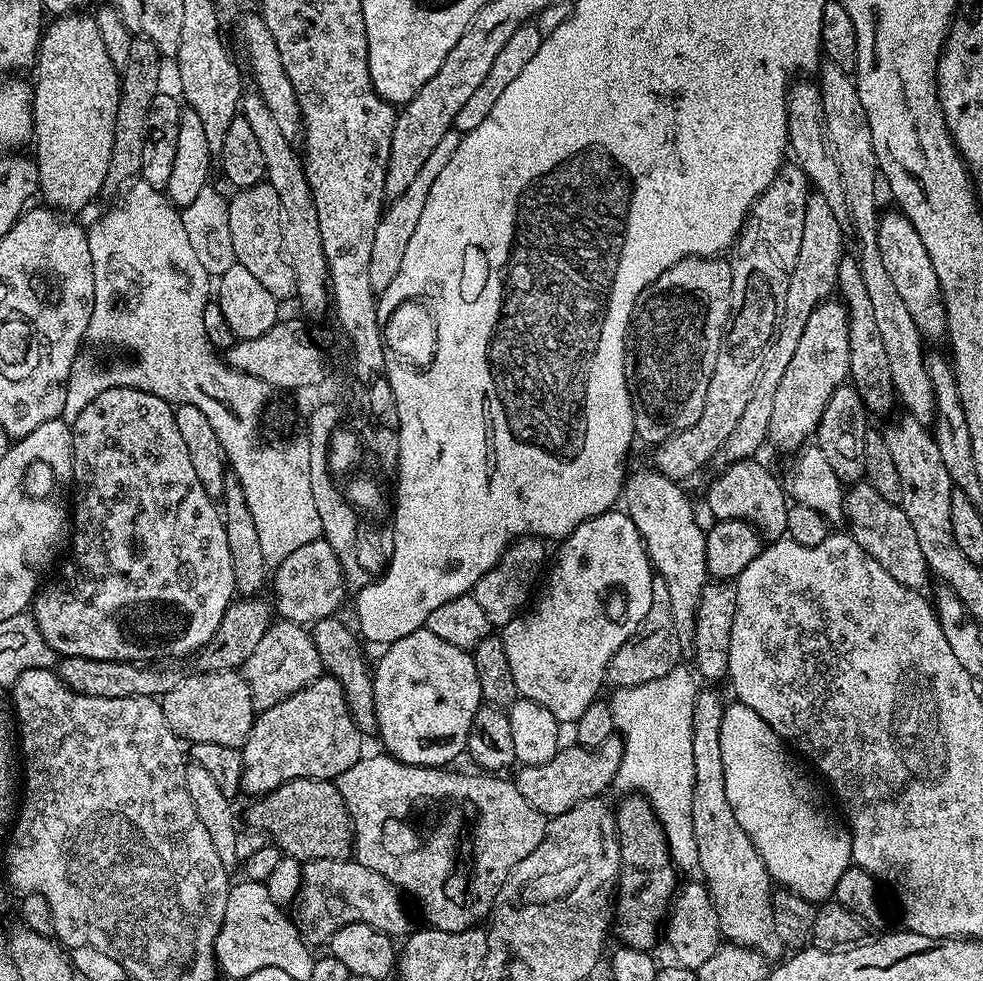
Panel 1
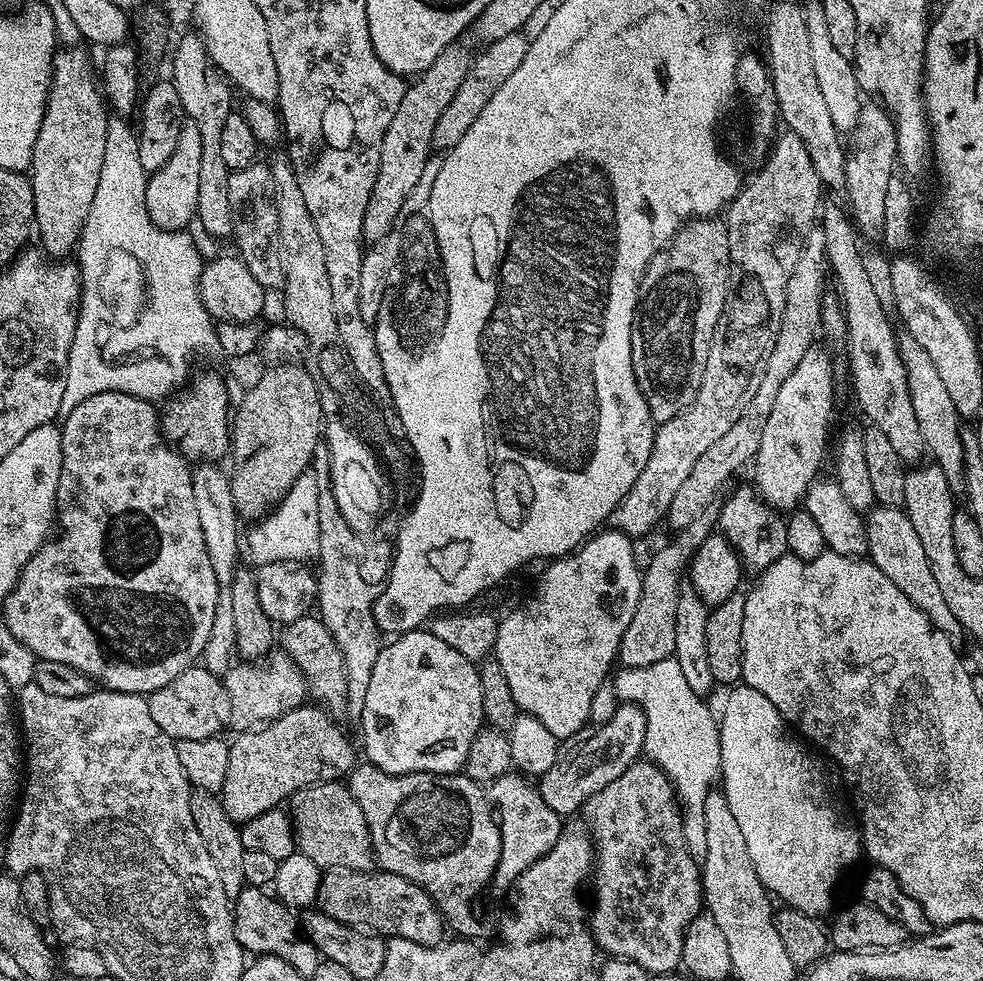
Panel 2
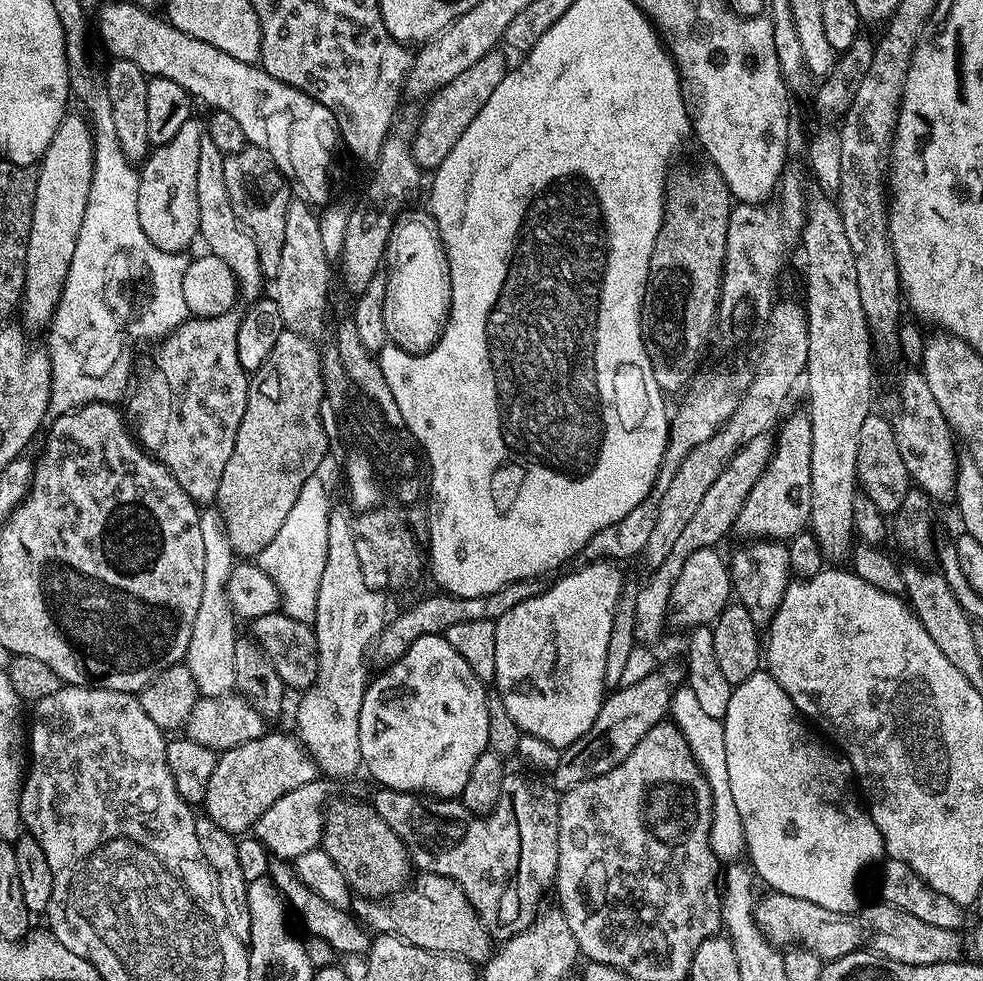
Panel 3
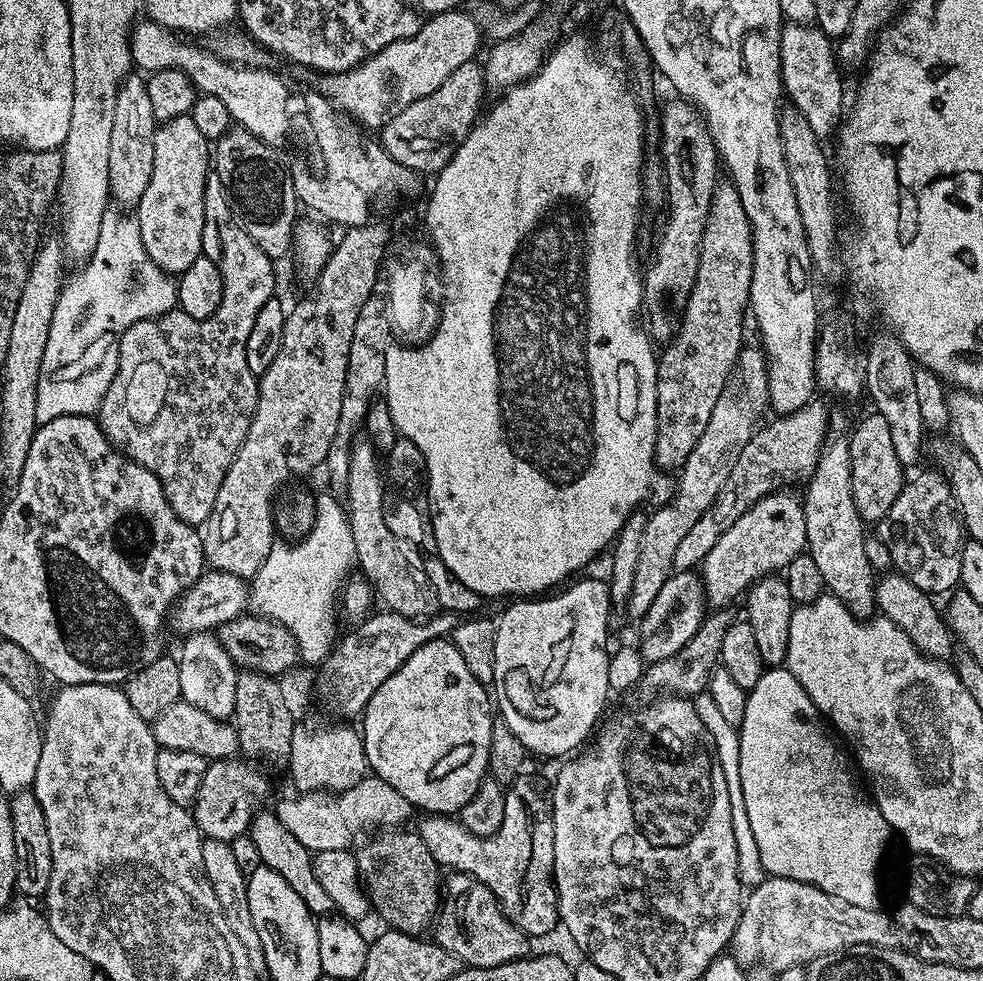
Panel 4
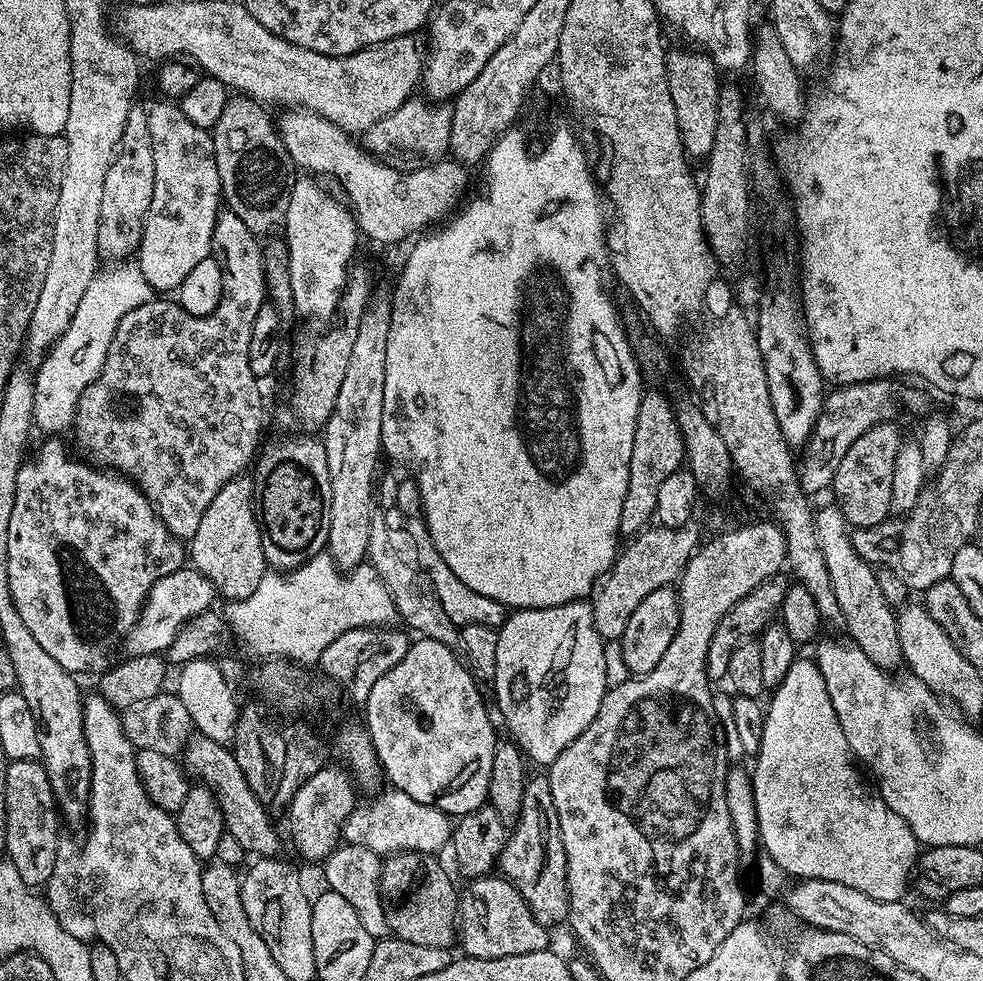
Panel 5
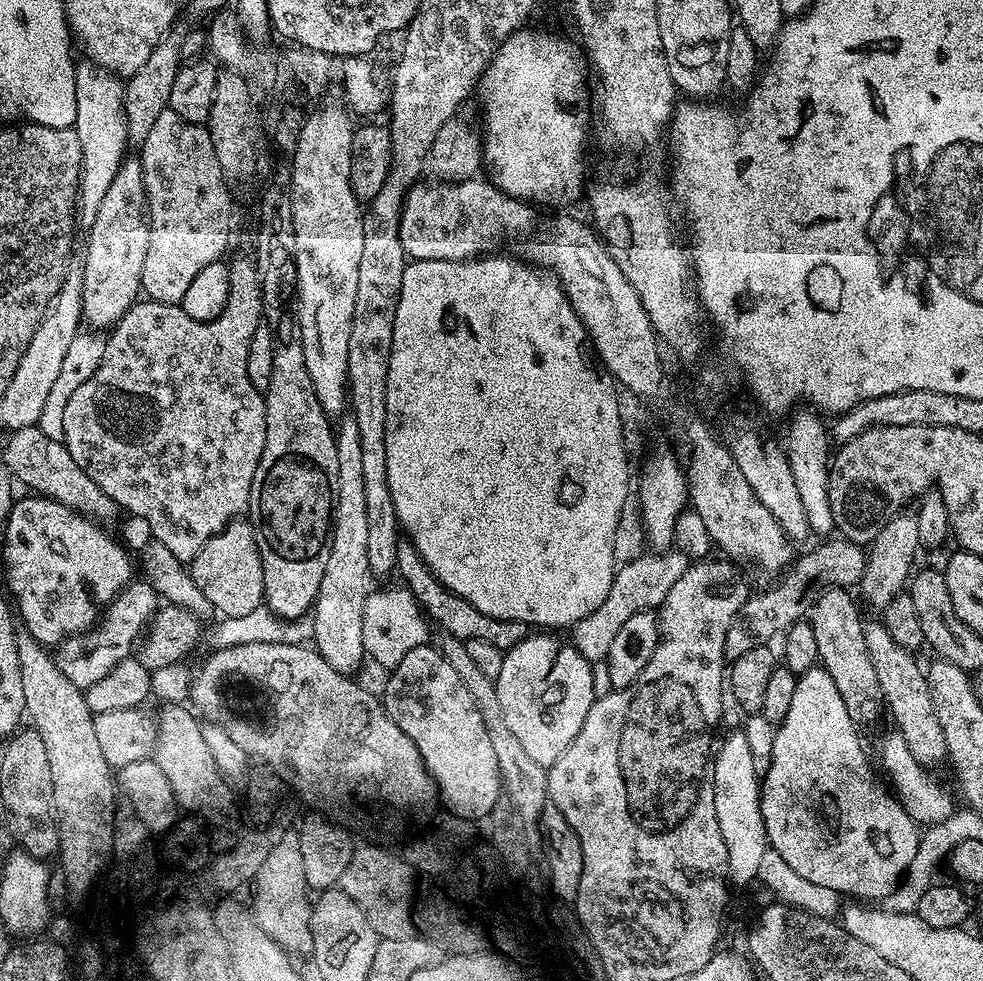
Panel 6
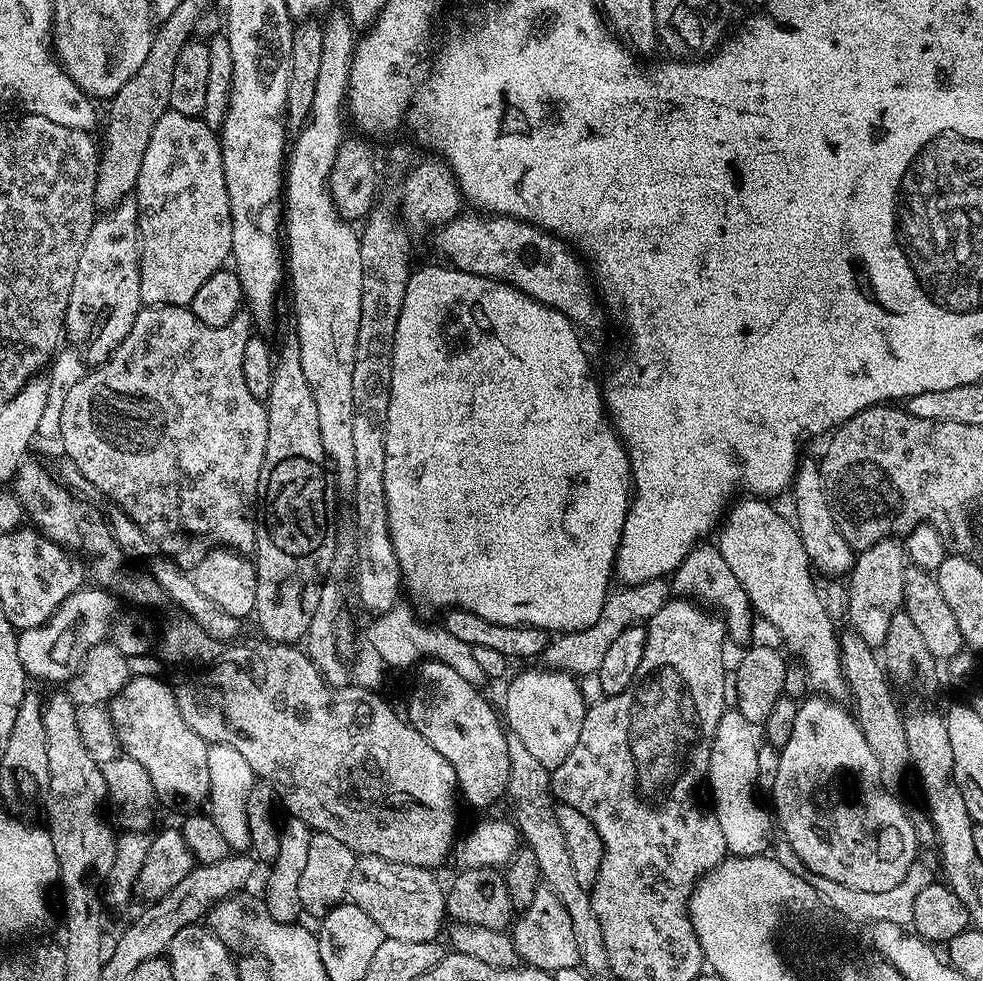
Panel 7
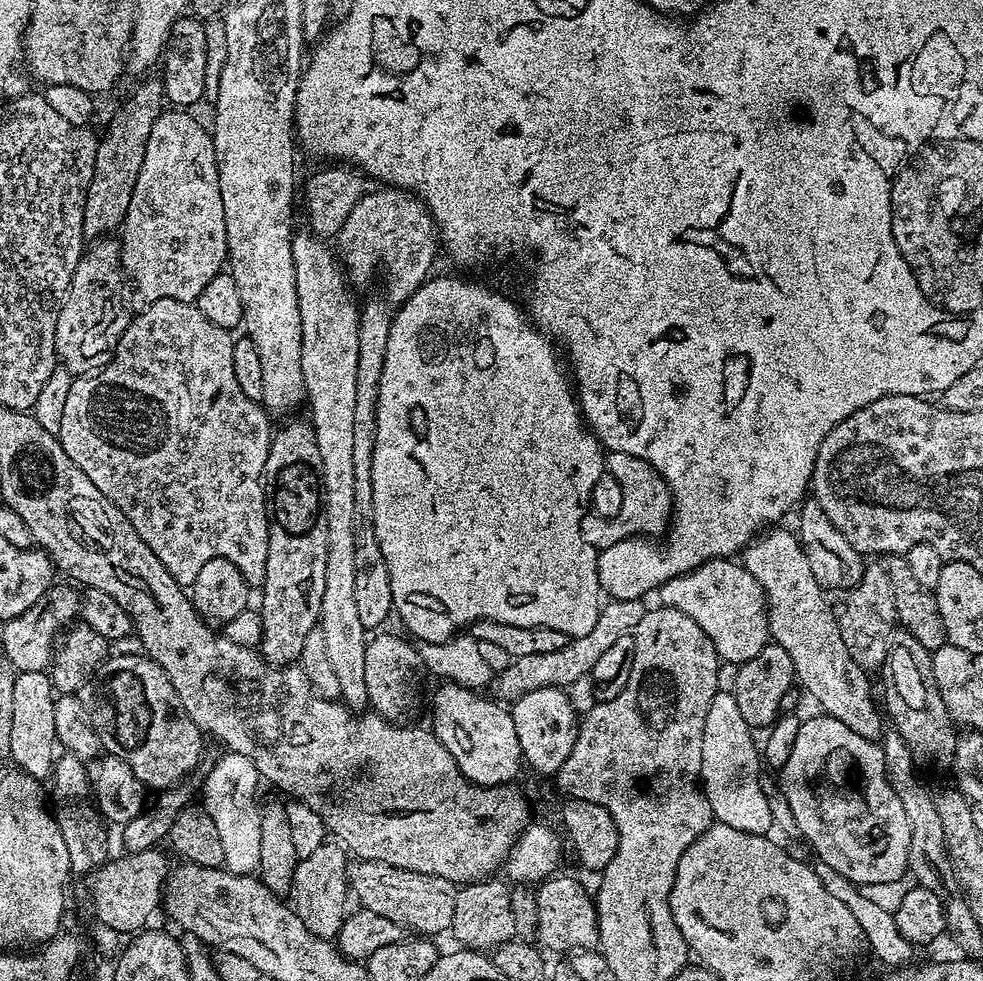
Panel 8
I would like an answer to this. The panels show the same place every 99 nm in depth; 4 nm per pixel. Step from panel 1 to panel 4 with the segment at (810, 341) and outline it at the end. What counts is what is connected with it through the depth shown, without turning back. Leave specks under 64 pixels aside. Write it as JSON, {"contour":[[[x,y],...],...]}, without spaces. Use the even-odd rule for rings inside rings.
{"contour":[[[792,490],[771,492],[769,496],[763,496],[761,500],[751,504],[746,514],[742,514],[742,518],[738,518],[738,522],[734,522],[734,526],[730,526],[730,530],[726,530],[726,534],[722,534],[718,542],[714,542],[710,554],[706,554],[702,565],[704,598],[713,609],[723,609],[732,604],[731,600],[739,601],[756,581],[784,570],[793,558],[807,549],[804,505],[799,495],[795,496],[788,491]]]}

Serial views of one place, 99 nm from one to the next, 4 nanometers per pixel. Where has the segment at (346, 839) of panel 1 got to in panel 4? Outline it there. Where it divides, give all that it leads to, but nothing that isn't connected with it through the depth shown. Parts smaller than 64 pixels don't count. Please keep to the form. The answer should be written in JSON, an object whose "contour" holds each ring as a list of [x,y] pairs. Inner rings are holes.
{"contour":[[[384,830],[373,835],[360,849],[355,849],[356,865],[364,890],[368,894],[368,902],[373,913],[377,912],[385,920],[389,929],[405,932],[408,936],[419,937],[424,931],[429,931],[430,925],[436,919],[436,913],[442,895],[442,869],[430,850],[422,842],[419,831]]]}

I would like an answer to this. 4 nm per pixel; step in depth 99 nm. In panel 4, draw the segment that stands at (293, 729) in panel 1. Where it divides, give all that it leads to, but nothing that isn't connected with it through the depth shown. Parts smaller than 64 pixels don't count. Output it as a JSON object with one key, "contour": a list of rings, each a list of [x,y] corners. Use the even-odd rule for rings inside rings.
{"contour":[[[244,758],[213,760],[209,763],[202,786],[198,786],[198,798],[190,809],[201,837],[230,842],[251,829],[252,817],[263,805],[260,803],[268,792],[268,780],[259,770],[255,763]]]}

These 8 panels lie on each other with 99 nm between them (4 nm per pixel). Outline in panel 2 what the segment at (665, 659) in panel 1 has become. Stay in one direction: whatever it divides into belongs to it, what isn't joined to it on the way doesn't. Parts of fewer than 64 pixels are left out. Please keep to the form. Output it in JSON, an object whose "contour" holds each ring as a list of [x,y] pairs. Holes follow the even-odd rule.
{"contour":[[[711,515],[699,516],[695,522],[679,529],[669,544],[664,544],[642,568],[640,581],[642,594],[638,598],[638,610],[634,610],[634,618],[630,618],[630,626],[626,626],[626,634],[622,634],[619,663],[625,668],[638,666],[654,666],[654,662],[673,657],[675,650],[674,628],[678,609],[678,594],[682,577],[692,563],[692,556],[702,546],[706,537],[713,535],[714,520]]]}

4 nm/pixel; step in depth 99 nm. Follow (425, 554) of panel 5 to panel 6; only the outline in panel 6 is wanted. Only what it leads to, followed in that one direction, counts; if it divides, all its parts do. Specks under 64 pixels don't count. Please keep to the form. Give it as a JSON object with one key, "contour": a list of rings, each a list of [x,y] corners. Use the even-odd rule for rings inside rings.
{"contour":[[[400,538],[396,541],[396,566],[395,575],[400,575],[399,583],[412,593],[412,597],[420,603],[421,609],[427,617],[442,628],[443,633],[458,638],[462,641],[481,639],[483,642],[492,643],[501,650],[512,648],[518,642],[522,642],[530,634],[529,625],[521,620],[503,620],[502,618],[490,618],[490,614],[482,614],[478,606],[470,606],[466,598],[454,594],[445,584],[441,584],[420,559],[418,550],[411,540]]]}

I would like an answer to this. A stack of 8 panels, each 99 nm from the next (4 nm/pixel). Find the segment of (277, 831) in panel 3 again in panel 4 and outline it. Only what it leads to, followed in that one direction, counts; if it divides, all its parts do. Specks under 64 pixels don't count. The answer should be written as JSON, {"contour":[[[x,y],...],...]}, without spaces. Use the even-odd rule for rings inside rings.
{"contour":[[[375,774],[366,776],[357,786],[339,793],[306,792],[293,795],[275,805],[279,822],[309,852],[349,849],[354,838],[364,832],[401,827],[414,809],[409,801]]]}

